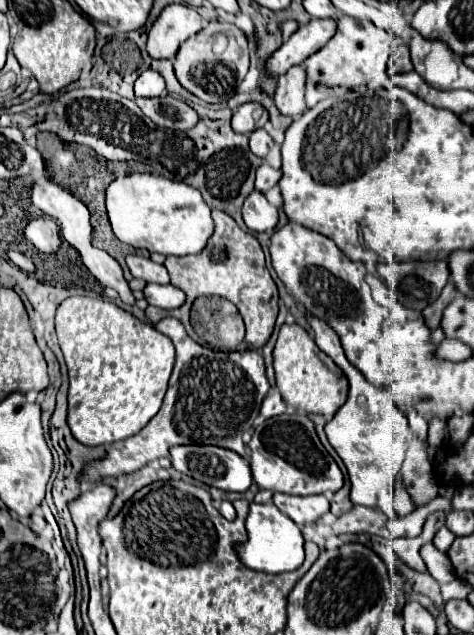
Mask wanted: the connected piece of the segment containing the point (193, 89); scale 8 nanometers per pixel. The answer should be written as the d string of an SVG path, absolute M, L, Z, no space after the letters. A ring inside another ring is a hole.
M214 19L200 33L180 45L180 51L174 57L174 71L180 85L202 101L228 101L248 73L248 39L234 23Z

